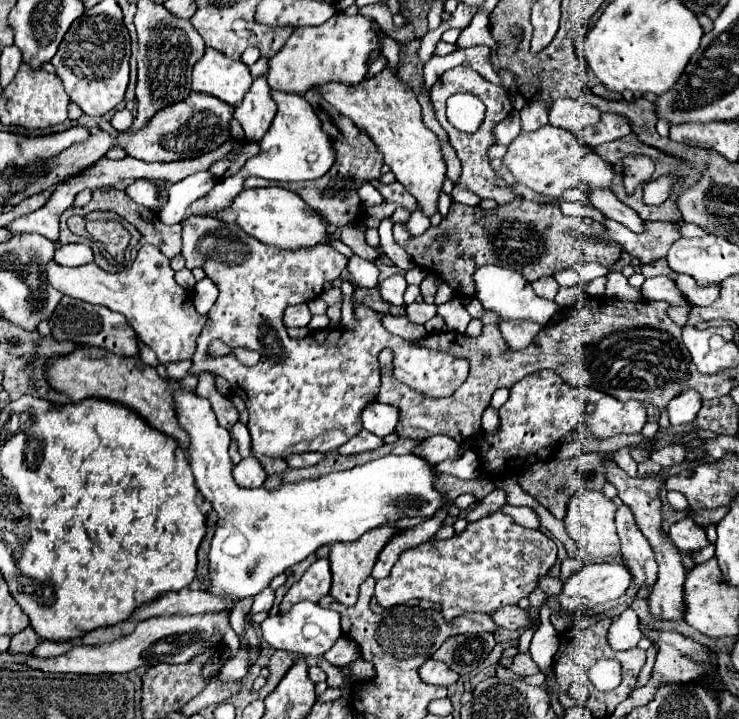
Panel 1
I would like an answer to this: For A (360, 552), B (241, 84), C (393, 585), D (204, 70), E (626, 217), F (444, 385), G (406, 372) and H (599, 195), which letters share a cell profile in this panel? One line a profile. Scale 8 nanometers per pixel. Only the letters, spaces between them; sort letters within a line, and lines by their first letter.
A
B D
C
E H
F G

